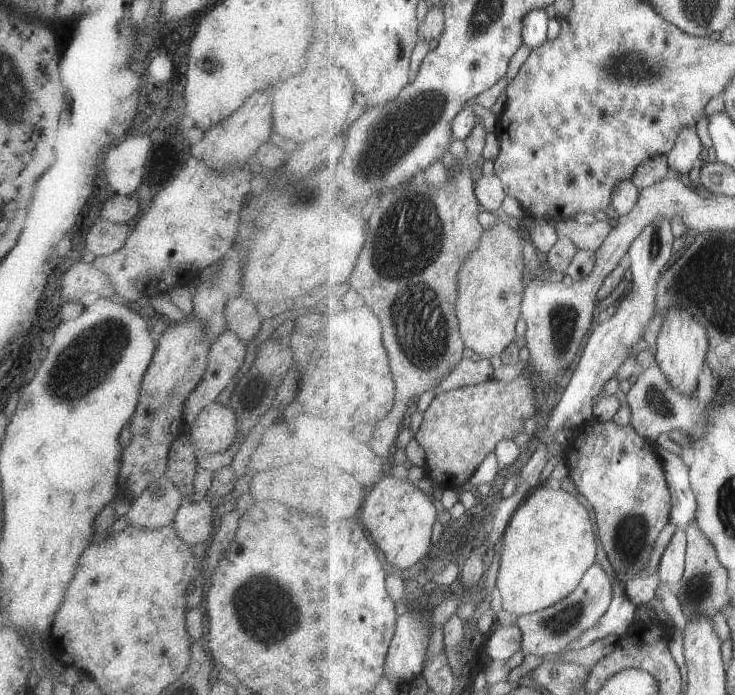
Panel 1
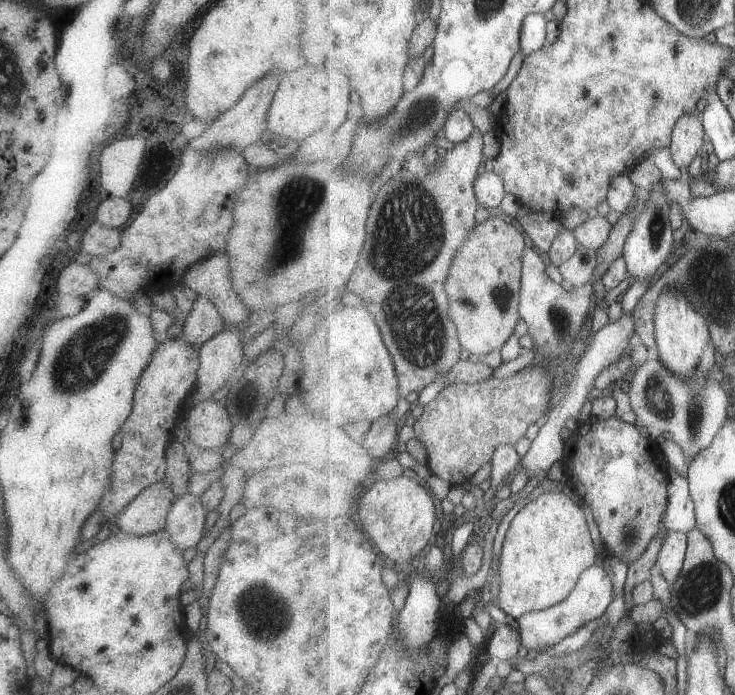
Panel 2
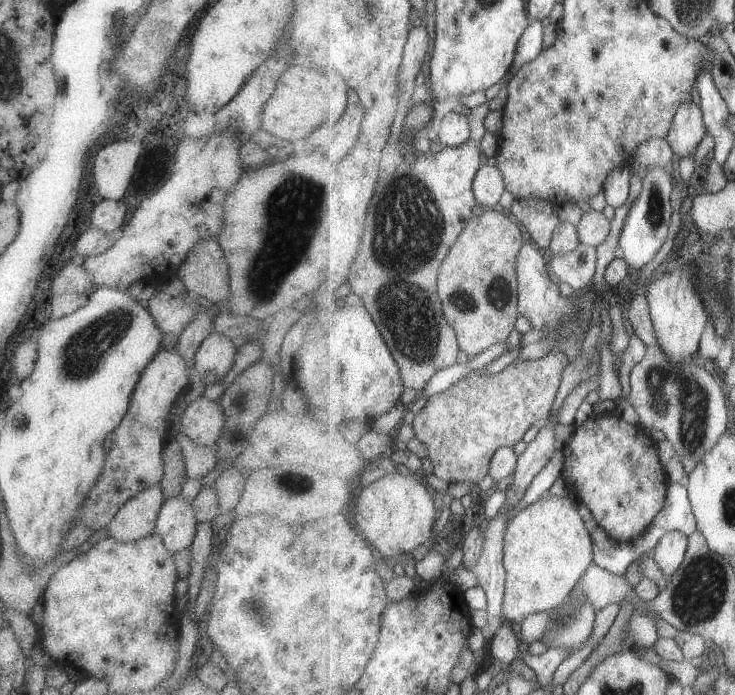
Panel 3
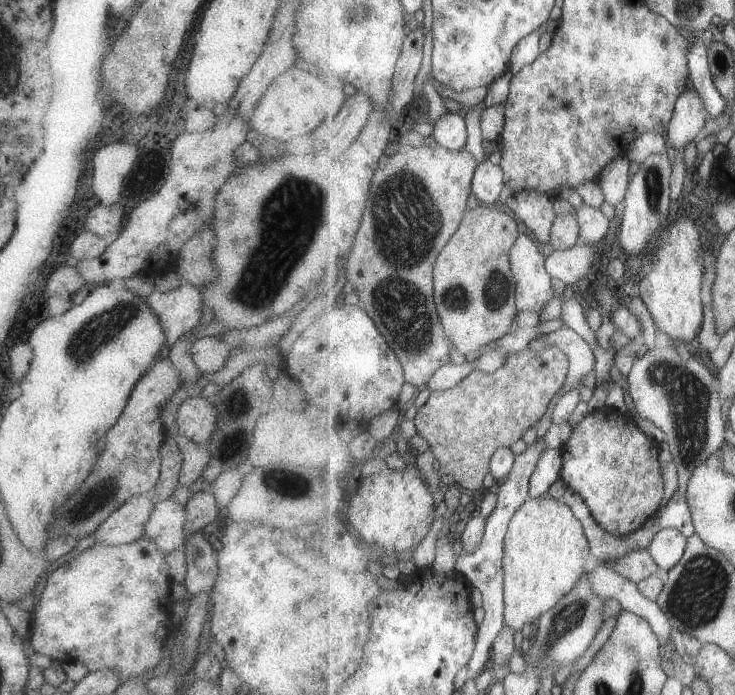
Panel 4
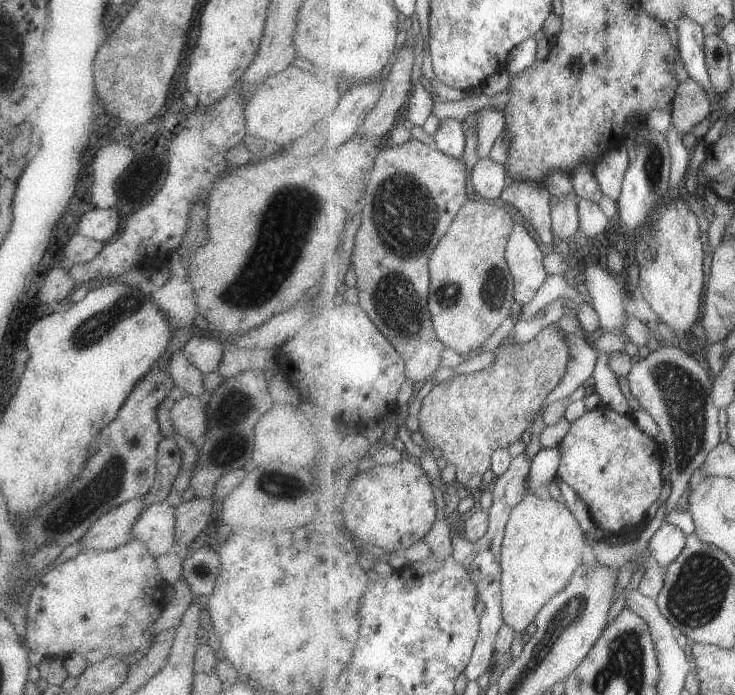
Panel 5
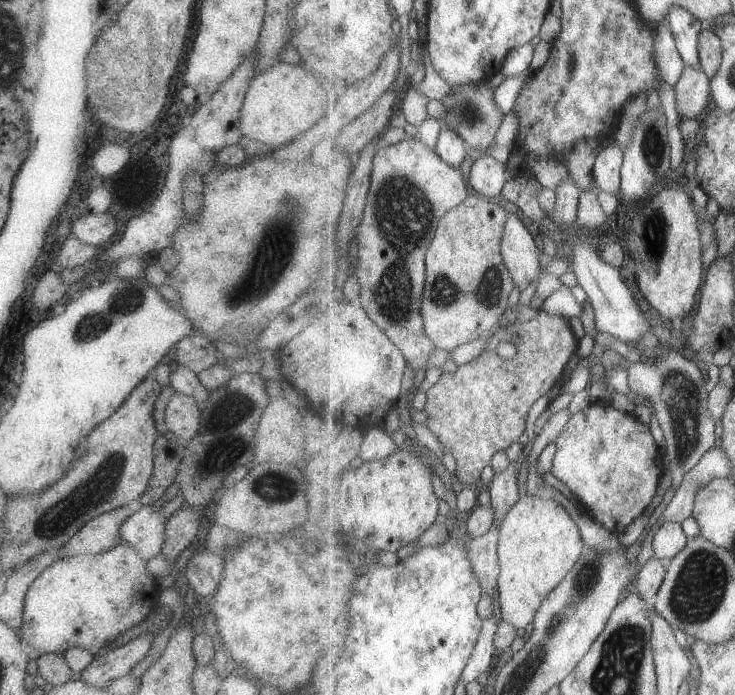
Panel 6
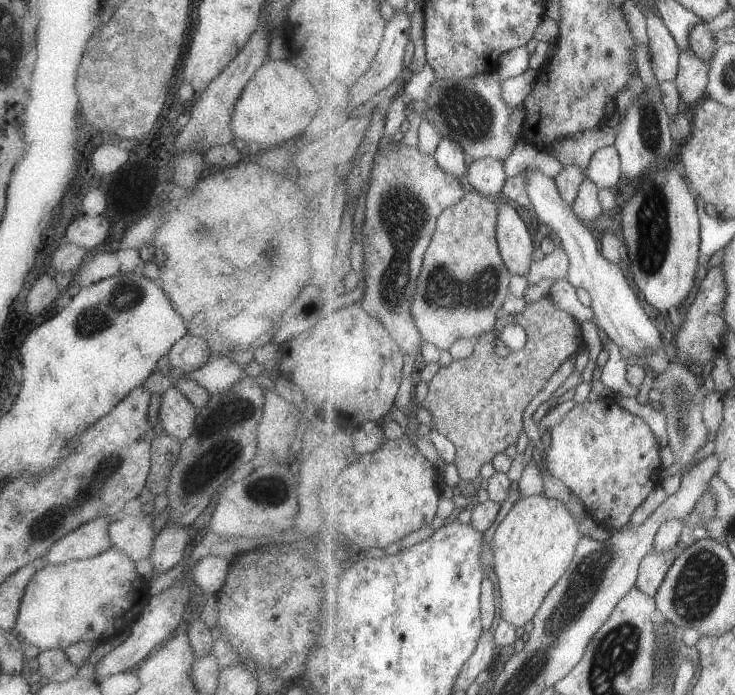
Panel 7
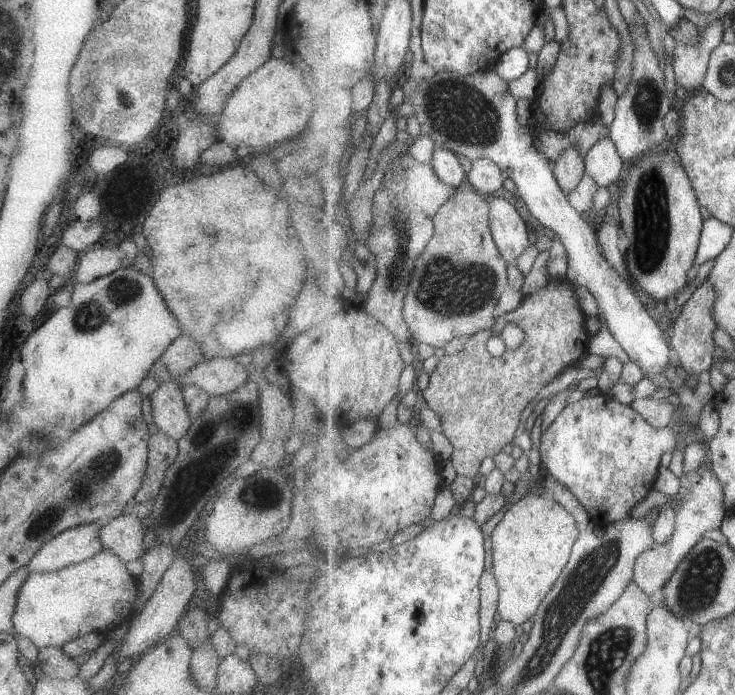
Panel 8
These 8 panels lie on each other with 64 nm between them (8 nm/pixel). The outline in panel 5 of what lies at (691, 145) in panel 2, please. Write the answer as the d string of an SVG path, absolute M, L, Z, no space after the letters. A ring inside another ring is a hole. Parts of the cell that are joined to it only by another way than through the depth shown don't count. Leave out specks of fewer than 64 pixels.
M691 76L677 89L670 113L679 137L689 134L701 120L714 116L708 92Z

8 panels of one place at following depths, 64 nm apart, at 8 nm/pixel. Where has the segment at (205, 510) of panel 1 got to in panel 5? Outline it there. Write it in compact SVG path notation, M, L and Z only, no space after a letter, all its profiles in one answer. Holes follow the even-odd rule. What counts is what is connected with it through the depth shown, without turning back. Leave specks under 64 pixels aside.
M166 501L145 506L131 527L132 540L137 539L154 557L175 548L175 509Z

